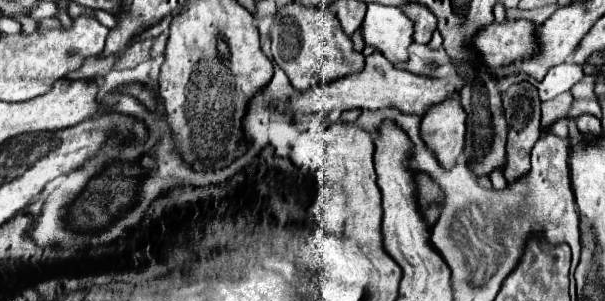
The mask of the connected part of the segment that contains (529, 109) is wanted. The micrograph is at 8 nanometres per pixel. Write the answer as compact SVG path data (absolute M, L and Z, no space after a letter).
M520 83L520 85L512 85L504 97L504 111L506 111L506 121L508 121L508 145L506 145L506 167L504 167L504 177L506 183L514 183L518 179L524 177L526 171L530 171L530 151L534 147L534 143L540 139L540 99L536 89L530 83Z

